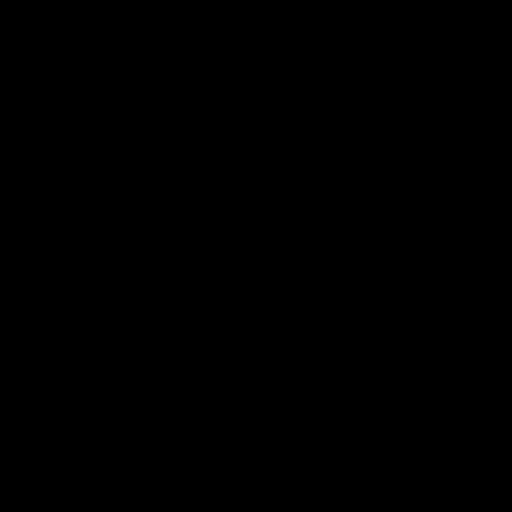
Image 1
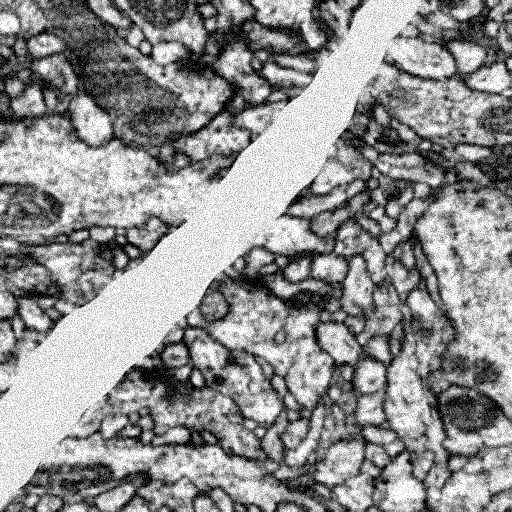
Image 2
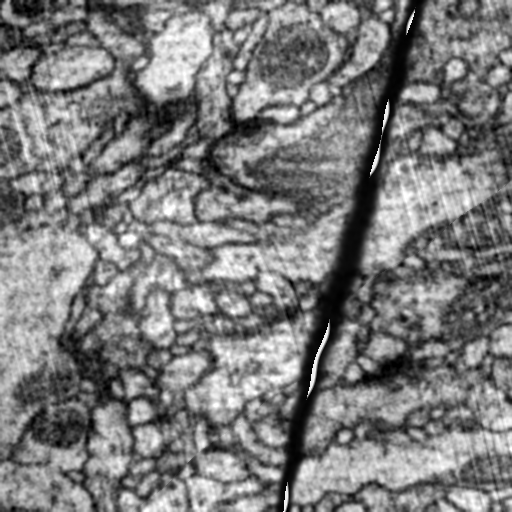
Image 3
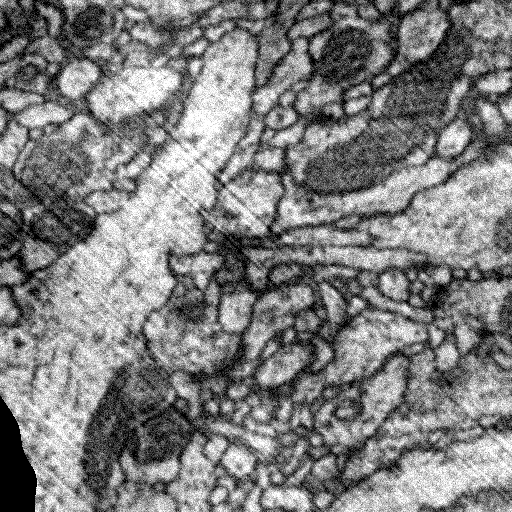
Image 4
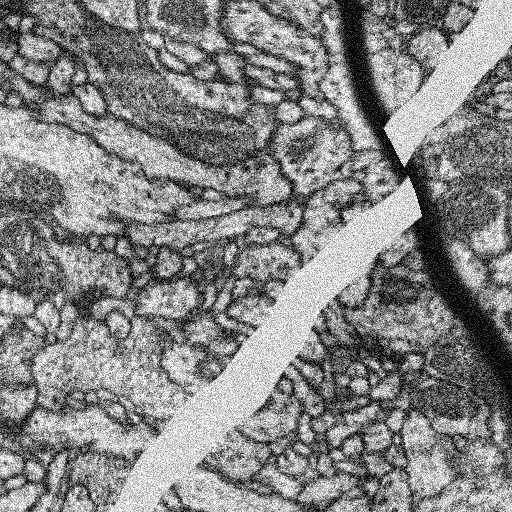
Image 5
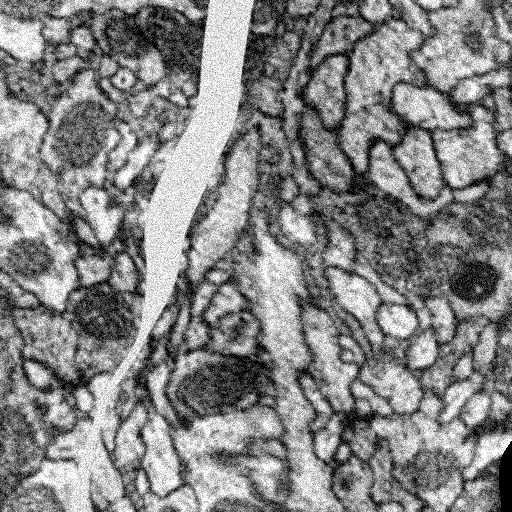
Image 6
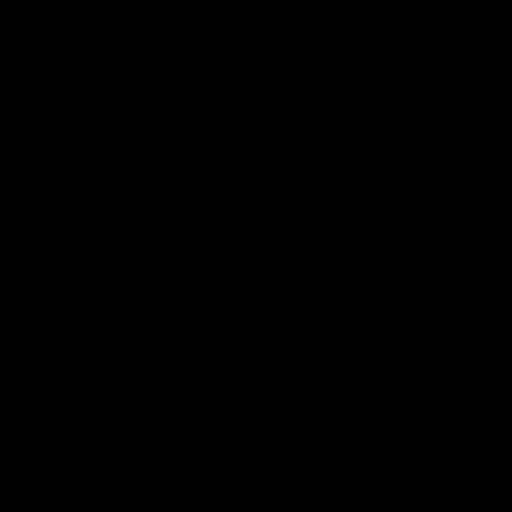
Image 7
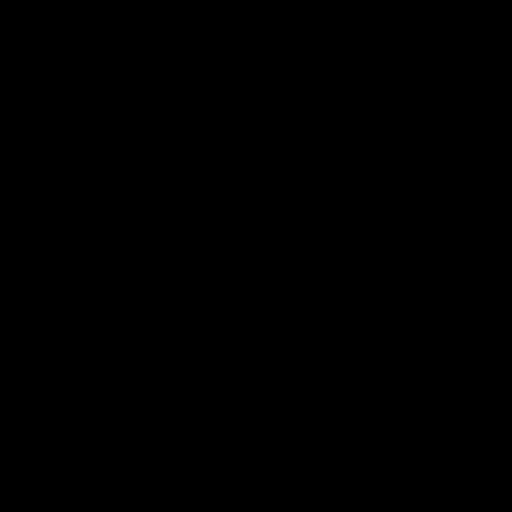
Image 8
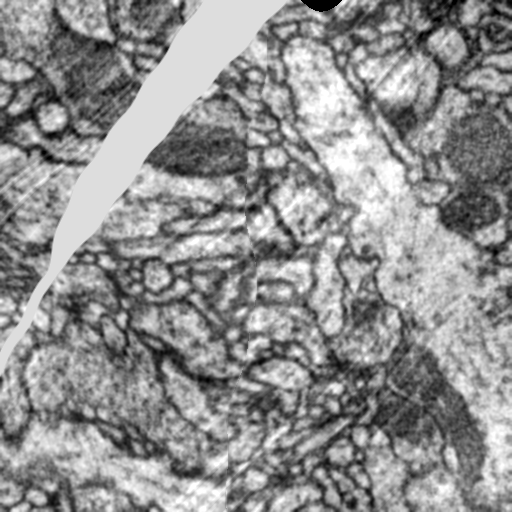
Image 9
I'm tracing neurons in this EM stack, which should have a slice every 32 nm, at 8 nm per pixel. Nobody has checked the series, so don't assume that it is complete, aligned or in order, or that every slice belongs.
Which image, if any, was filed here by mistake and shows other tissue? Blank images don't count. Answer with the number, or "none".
6

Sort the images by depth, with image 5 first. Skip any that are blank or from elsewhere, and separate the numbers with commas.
5, 9, 4, 3, 2

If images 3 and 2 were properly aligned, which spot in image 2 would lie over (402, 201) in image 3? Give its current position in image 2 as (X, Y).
(60, 161)

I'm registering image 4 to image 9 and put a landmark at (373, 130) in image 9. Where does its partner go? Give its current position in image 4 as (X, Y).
(167, 139)

